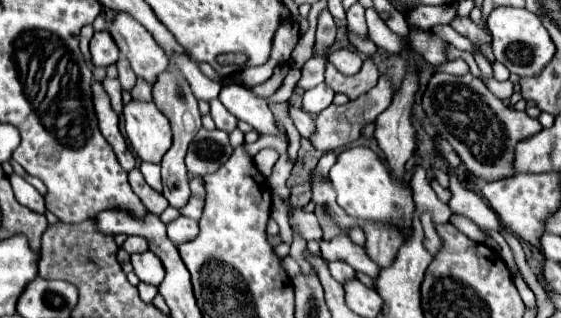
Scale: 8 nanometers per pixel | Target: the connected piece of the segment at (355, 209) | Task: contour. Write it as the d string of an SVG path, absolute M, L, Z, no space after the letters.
M346 147L340 151L338 161L328 173L332 181L338 203L350 211L350 215L358 215L358 219L374 219L374 221L388 221L400 225L404 229L410 227L414 215L414 201L408 185L398 185L392 181L388 167L380 161L380 157L368 147Z

